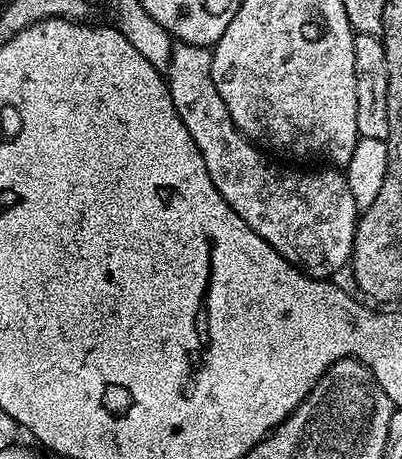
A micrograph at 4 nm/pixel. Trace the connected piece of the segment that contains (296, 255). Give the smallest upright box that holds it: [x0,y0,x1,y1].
[166,42,358,279]

